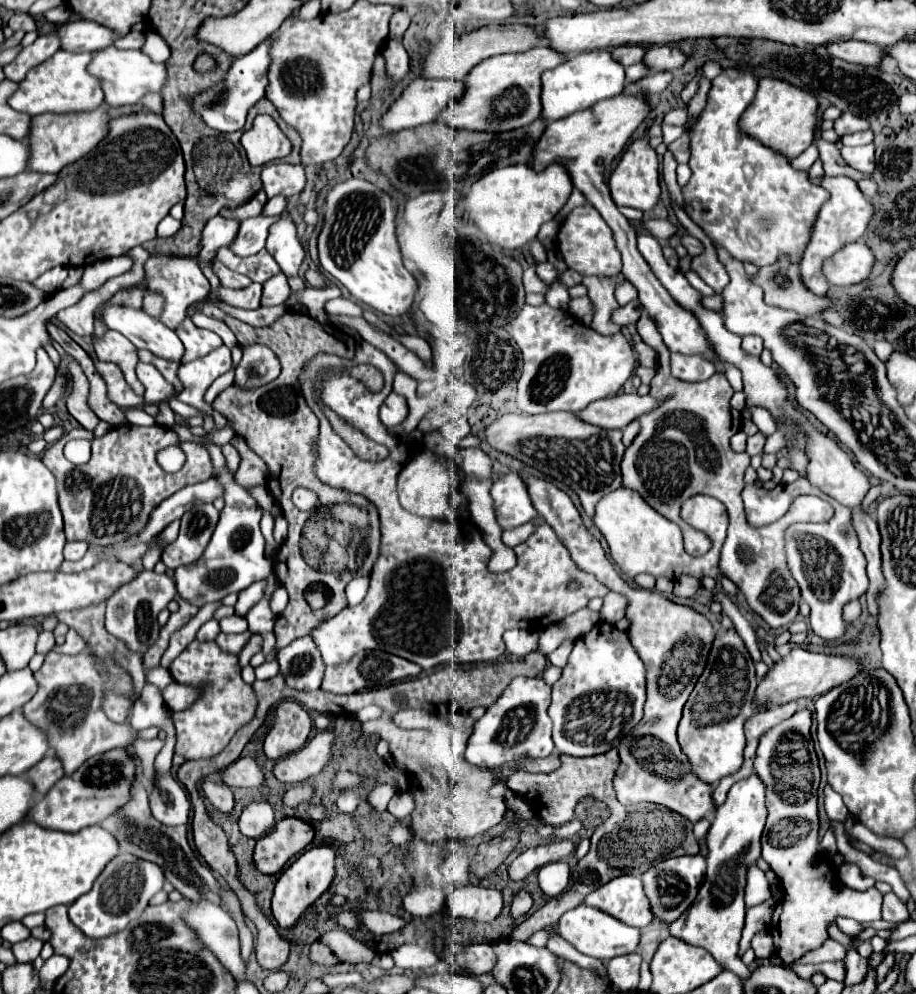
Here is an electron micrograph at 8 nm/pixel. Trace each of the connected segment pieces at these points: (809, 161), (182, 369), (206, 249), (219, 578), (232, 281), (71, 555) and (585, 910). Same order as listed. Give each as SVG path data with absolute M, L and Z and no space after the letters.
M811 145L811 147L807 147L799 157L795 157L793 159L793 165L799 169L809 169L815 161L817 161L817 155L819 155L819 151L817 151L817 147L815 145Z
M221 345L209 355L195 359L191 363L179 365L179 379L183 383L183 391L177 395L179 401L195 407L203 415L203 429L213 431L213 407L203 399L207 387L223 373L233 367L229 347Z
M221 215L213 217L207 221L207 225L203 229L203 239L201 251L196 259L200 258L203 261L212 259L220 247L228 248L233 239L237 237L239 231L239 221L231 221L231 219L223 219Z
M209 445L207 447L211 455L211 463L215 469L215 479L221 479L225 483L225 507L221 511L219 523L215 527L215 533L201 555L199 561L181 565L175 569L175 585L177 593L189 601L191 605L203 607L205 603L213 603L223 599L229 593L239 593L245 587L249 587L255 581L261 581L269 575L271 563L265 559L263 547L265 539L259 529L259 519L261 519L261 507L257 501L235 481L235 475L231 471L225 471L225 459L221 455L221 447Z
M219 261L213 263L213 269L215 269L215 273L219 275L221 285L225 285L225 287L243 289L243 287L251 285L251 279L249 279L249 277L245 277L245 275L241 275L241 273L235 273L235 271L229 271L229 267L225 267L225 265L219 263Z
M73 541L73 543L67 543L67 545L65 545L65 551L63 551L65 561L79 561L79 559L85 555L87 549L89 549L89 545L87 545L85 541Z
M581 905L577 909L567 911L561 919L559 919L559 927L557 933L567 939L577 951L591 955L595 959L603 959L609 961L613 957L619 955L627 955L627 953L635 953L637 945L641 943L641 931L633 929L625 923L621 923L619 919L613 919L613 915L603 913L601 909L593 909L589 905Z

